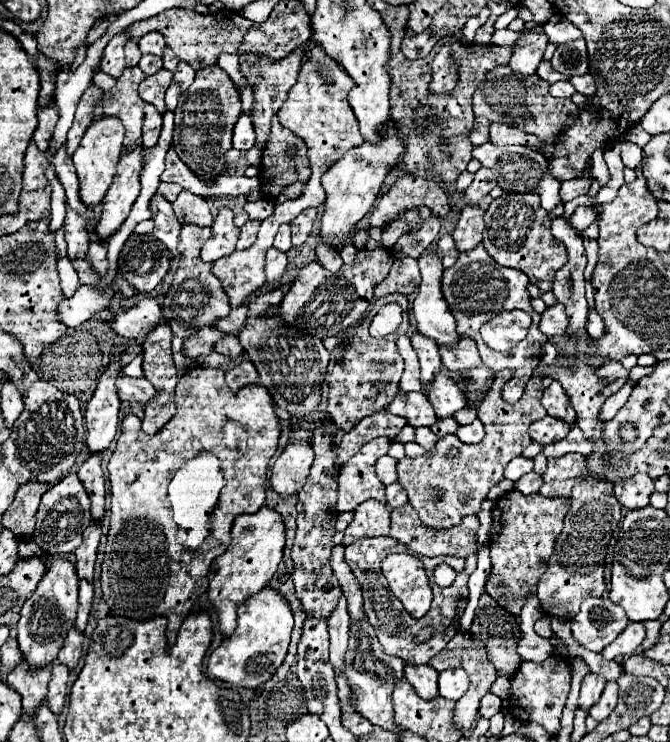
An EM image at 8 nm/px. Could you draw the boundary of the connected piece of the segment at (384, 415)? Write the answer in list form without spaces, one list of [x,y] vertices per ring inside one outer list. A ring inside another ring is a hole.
[[[381,410],[373,416],[367,416],[365,420],[359,420],[345,436],[339,446],[339,456],[337,456],[337,466],[345,464],[349,456],[353,456],[363,444],[377,436],[387,436],[393,438],[399,434],[399,430],[405,426],[405,420],[401,416],[393,416],[389,410]]]

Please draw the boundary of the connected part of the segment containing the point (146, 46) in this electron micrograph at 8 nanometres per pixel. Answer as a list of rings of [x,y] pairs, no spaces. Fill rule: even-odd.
[[[149,32],[139,38],[139,48],[143,54],[155,54],[161,56],[165,48],[165,38],[159,32]]]

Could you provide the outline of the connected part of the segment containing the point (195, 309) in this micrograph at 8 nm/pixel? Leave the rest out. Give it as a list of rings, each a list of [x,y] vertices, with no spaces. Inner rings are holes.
[[[185,224],[181,228],[179,252],[183,258],[181,258],[181,266],[175,274],[175,280],[163,300],[163,320],[173,330],[173,360],[175,360],[179,376],[187,376],[191,370],[199,368],[197,360],[191,360],[183,354],[183,342],[189,340],[189,336],[193,332],[197,332],[197,328],[215,324],[217,320],[225,318],[231,310],[221,282],[217,280],[217,276],[213,276],[213,262],[203,262],[199,256],[199,250],[207,238],[209,238],[209,228],[197,228],[197,224]],[[209,296],[213,296],[213,298],[209,298]],[[205,304],[207,304],[207,308],[205,308]],[[209,306],[213,306],[213,308],[209,308]]]

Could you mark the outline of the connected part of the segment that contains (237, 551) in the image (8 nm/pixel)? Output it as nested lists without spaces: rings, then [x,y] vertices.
[[[263,506],[255,514],[241,514],[235,518],[231,528],[231,544],[225,550],[225,554],[213,560],[211,572],[207,576],[209,602],[211,608],[217,612],[219,628],[225,638],[229,638],[235,630],[237,608],[241,606],[241,602],[263,590],[277,572],[277,566],[283,558],[283,546],[285,546],[285,526],[275,510]]]

